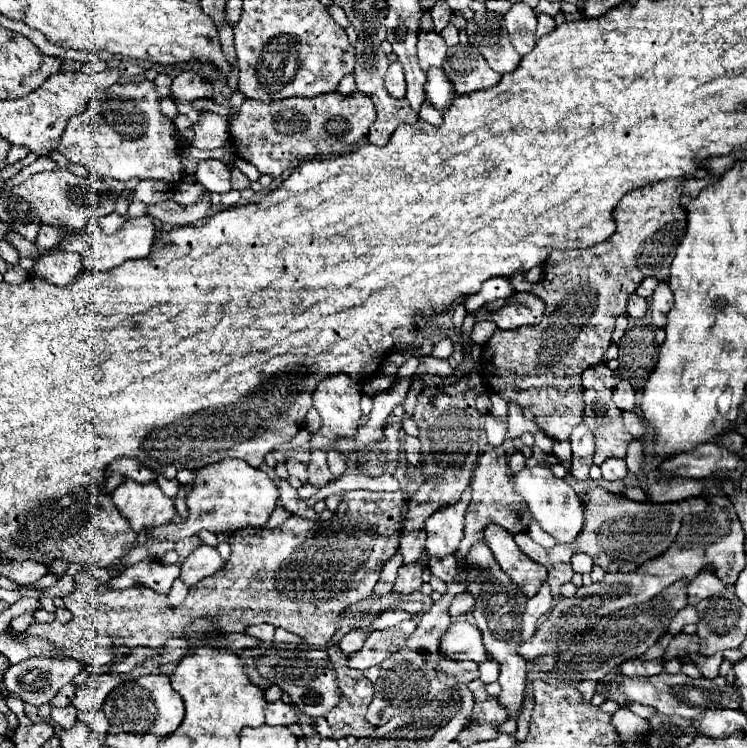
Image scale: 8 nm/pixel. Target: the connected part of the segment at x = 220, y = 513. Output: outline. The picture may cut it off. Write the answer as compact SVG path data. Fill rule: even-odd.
M227 458L203 468L193 470L193 482L189 488L189 494L185 496L185 502L189 506L189 518L183 522L183 526L161 526L145 532L149 540L171 540L177 542L179 538L193 536L199 530L209 532L229 532L229 530L241 530L247 526L263 528L269 514L277 506L277 484L259 468L249 466L241 458Z

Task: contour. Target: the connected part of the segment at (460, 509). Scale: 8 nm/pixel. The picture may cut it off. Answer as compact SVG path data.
M469 490L455 504L439 508L433 516L425 520L427 532L427 552L435 558L453 554L463 538L463 516L469 506Z

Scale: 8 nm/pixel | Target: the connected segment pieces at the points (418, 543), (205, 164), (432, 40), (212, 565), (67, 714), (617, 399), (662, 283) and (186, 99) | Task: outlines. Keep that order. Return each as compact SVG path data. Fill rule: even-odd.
M401 536L401 546L399 552L403 556L405 564L417 562L421 558L421 552L425 550L425 538L403 538Z
M203 160L195 176L211 194L227 194L231 190L231 172L221 160Z
M419 32L419 42L417 42L417 60L423 72L429 68L441 68L443 60L447 54L447 44L437 32Z
M201 544L183 560L181 578L187 586L193 586L203 578L213 576L221 568L223 568L223 558L219 556L217 548Z
M67 704L63 708L57 708L57 706L51 706L51 718L55 724L59 724L61 728L71 728L77 720L77 710L73 708L73 704Z
M621 380L613 388L613 402L619 410L635 410L635 390L627 380Z
M659 280L651 300L649 300L649 312L651 312L651 324L653 326L665 326L667 312L673 306L673 292L669 288L667 280Z
M179 74L171 84L171 96L176 103L188 104L195 98L211 98L213 88L211 84L203 82L199 76L193 74Z

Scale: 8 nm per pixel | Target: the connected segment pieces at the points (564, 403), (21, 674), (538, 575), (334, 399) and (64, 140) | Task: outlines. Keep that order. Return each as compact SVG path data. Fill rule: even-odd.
M707 176L703 180L665 180L665 182L657 182L657 184L649 184L645 188L639 188L639 190L633 190L629 192L629 196L623 196L621 202L617 204L615 208L615 224L617 224L617 230L615 234L601 242L601 244L595 244L591 248L585 248L585 250L555 250L549 254L545 266L543 266L543 280L539 280L537 284L529 284L523 280L523 274L513 274L511 282L515 286L515 290L519 292L533 292L537 294L539 298L545 300L547 304L547 312L545 312L545 320L541 320L537 326L523 326L519 330L501 330L501 372L497 372L497 376L493 376L493 380L485 380L487 384L491 384L491 388L497 388L497 390L505 390L505 400L513 400L513 402L525 402L521 406L529 408L535 416L535 422L537 426L553 440L569 440L571 436L571 430L583 420L583 384L581 384L581 372L585 370L585 364L599 364L603 360L603 354L605 354L605 348L611 344L611 332L615 328L615 318L621 314L621 312L627 312L625 306L627 306L627 298L629 294L635 292L635 288L641 284L643 278L647 276L653 276L653 278L669 278L669 266L671 266L671 260L673 260L673 252L677 248L677 244L681 242L681 238L685 236L685 228L687 228L687 212L685 208L681 206L681 196L695 196L703 186L703 182L715 182L717 176Z
M29 658L9 668L3 676L3 684L23 702L41 706L49 704L49 700L55 698L55 694L65 684L69 684L75 678L75 674L81 672L81 668L83 666L73 658Z
M487 524L483 540L493 550L499 566L513 578L513 582L521 586L521 592L525 592L527 596L537 594L547 572L545 568L541 568L541 564L529 560L529 556L525 556L517 548L513 534L505 532L505 528L501 528L499 524Z
M333 374L333 376L321 380L319 386L313 392L313 406L317 408L317 412L321 416L321 428L319 428L319 432L315 432L311 436L309 448L327 452L327 462L329 462L329 470L331 470L333 476L341 476L347 470L347 466L349 466L347 460L351 456L357 456L357 452L345 454L345 452L335 450L335 444L337 444L337 440L343 440L343 438L353 440L357 436L359 424L363 422L359 398L361 398L361 386L353 378L349 378L345 374Z
M149 80L129 82L129 84L113 84L103 94L89 100L83 114L69 118L65 132L59 140L57 150L69 158L73 164L81 164L89 170L93 178L113 178L117 182L127 182L131 178L139 180L159 180L167 186L175 186L181 182L185 168L181 164L183 146L177 140L177 128L167 116L159 110L159 96L155 92L155 84Z

